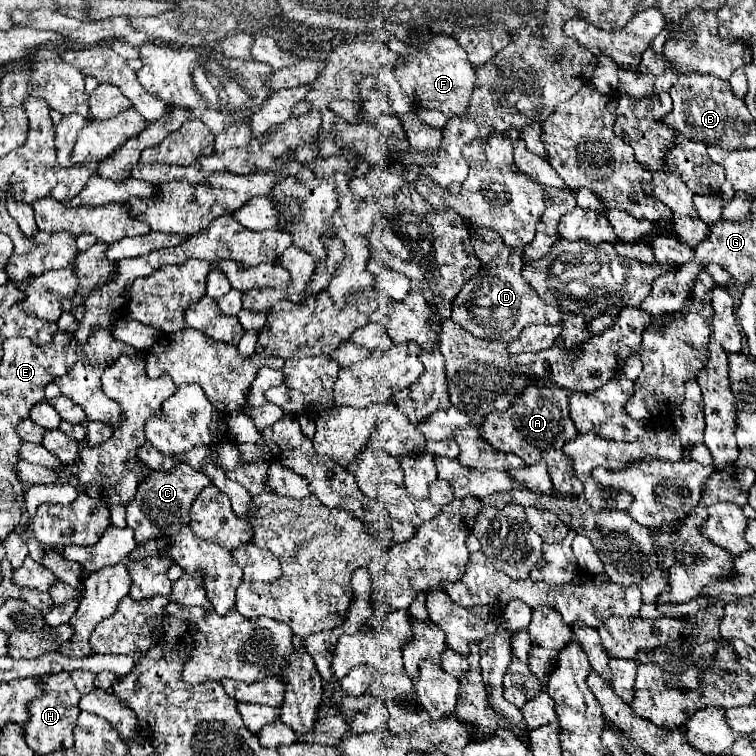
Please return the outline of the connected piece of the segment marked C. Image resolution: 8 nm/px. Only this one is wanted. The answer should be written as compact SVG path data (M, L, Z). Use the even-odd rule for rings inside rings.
M182 462L178 468L170 468L170 472L152 472L150 480L144 482L134 500L126 506L126 522L136 532L136 540L152 540L178 532L182 526L190 522L190 506L196 500L198 492L210 484L208 476L200 470L190 468L190 464Z

